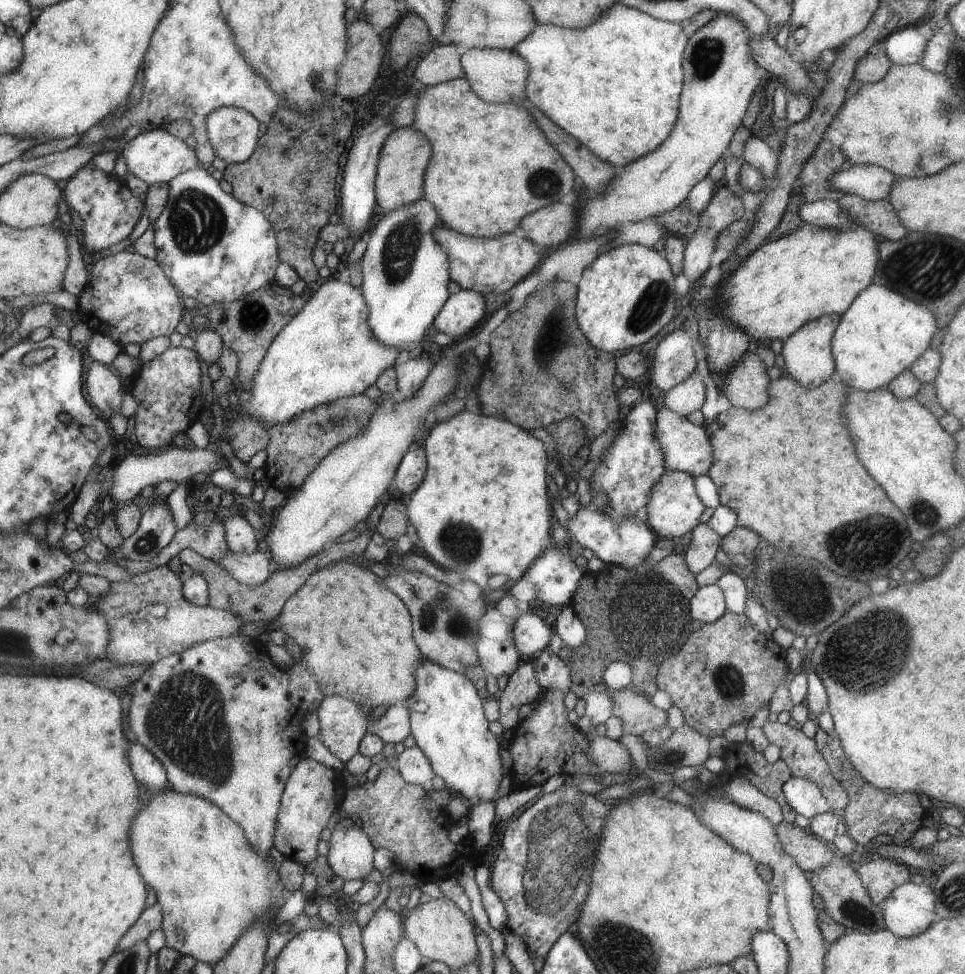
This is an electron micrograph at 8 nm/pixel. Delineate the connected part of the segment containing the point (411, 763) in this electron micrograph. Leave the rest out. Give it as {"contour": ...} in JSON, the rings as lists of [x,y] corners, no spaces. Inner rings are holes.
{"contour":[[[418,746],[400,748],[395,767],[410,784],[428,787],[435,775],[431,762]]]}

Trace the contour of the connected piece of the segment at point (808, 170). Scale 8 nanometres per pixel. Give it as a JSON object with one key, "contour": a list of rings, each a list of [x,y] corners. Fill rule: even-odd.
{"contour":[[[823,138],[807,160],[798,180],[804,200],[808,203],[822,199],[838,201],[844,194],[831,185],[831,176],[852,166],[846,155]]]}

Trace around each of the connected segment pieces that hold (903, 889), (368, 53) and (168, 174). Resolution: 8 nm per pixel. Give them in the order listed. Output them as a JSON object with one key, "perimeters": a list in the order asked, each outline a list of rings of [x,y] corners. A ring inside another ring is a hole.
{"perimeters":[[[[911,880],[897,886],[883,902],[885,911],[885,925],[896,936],[912,938],[921,935],[928,927],[937,922],[936,895],[929,884],[916,884]]],[[[356,21],[349,26],[348,51],[344,63],[337,68],[337,83],[335,94],[342,95],[348,100],[364,96],[376,82],[380,74],[380,36],[374,32],[372,23]]],[[[165,128],[152,129],[139,134],[127,144],[122,155],[126,159],[130,172],[138,179],[142,179],[147,185],[154,184],[154,182],[168,183],[175,176],[198,166],[200,163],[196,157],[196,151],[188,147],[186,141],[168,133]]]]}

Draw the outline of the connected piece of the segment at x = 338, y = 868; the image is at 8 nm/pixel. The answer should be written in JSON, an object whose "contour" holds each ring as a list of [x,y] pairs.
{"contour":[[[360,826],[336,830],[331,835],[328,864],[345,881],[363,881],[372,872],[372,840]]]}

